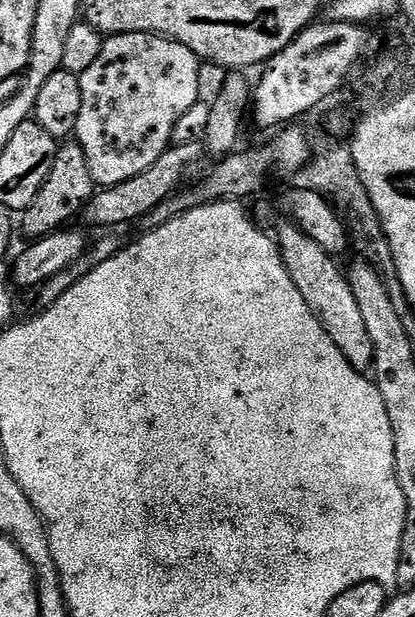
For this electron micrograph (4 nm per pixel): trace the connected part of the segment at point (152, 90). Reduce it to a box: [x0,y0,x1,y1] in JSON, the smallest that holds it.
[75,34,203,188]

